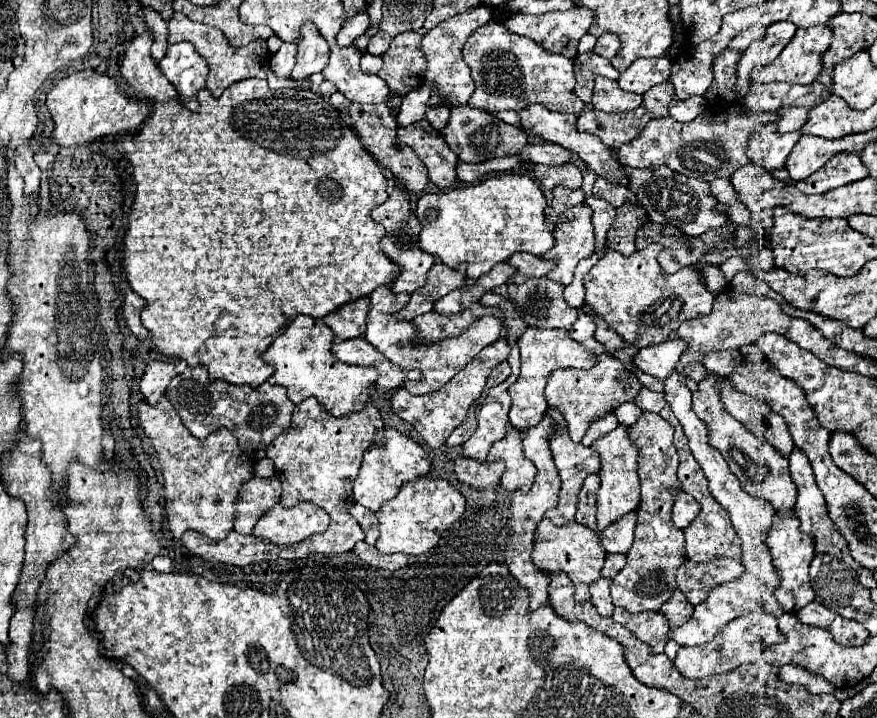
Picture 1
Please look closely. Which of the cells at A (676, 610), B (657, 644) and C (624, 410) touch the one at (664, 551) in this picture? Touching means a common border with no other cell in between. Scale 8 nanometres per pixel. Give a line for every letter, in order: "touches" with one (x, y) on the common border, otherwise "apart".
A: touches (666, 600)
B: touches (635, 612)
C: touches (636, 420)

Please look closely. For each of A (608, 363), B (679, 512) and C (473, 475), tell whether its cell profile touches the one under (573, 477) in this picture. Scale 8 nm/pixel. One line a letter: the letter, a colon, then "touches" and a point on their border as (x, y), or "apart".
A: touches (570, 437)
B: apart
C: apart

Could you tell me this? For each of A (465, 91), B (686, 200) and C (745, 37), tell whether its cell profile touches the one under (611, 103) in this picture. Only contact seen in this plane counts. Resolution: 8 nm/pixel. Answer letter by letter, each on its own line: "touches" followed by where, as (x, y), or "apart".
A: apart
B: apart
C: apart

